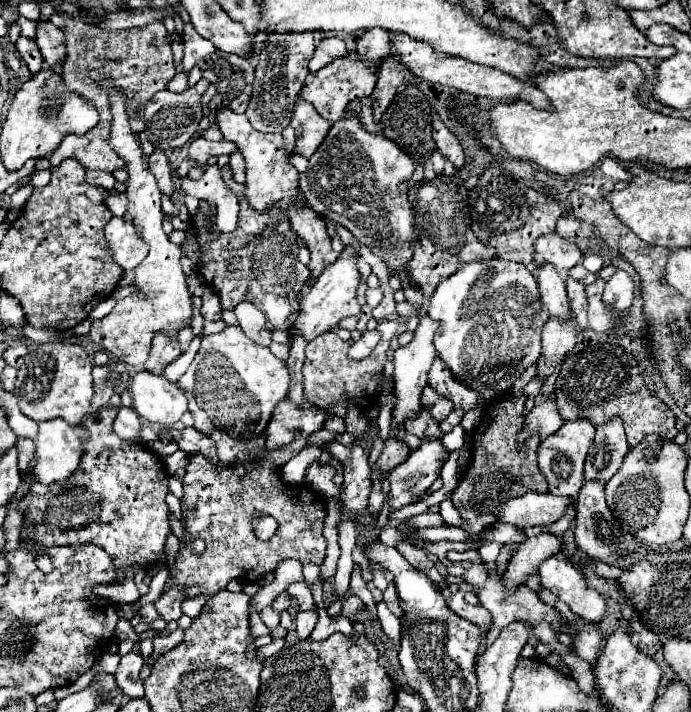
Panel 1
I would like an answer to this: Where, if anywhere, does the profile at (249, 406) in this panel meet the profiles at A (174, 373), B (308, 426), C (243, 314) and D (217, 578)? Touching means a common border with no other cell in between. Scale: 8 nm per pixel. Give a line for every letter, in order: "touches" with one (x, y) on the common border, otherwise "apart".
A: touches (192, 361)
B: touches (272, 414)
C: touches (250, 338)
D: touches (235, 439)

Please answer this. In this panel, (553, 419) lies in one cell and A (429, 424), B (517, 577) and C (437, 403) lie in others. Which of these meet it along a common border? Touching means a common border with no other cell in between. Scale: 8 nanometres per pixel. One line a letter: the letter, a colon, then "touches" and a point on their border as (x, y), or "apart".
A: apart
B: apart
C: apart

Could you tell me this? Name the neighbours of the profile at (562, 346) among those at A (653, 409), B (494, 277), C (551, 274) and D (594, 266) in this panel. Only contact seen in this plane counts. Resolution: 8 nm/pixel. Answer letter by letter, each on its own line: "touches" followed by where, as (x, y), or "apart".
A: touches (566, 356)
B: touches (540, 341)
C: touches (558, 320)
D: apart

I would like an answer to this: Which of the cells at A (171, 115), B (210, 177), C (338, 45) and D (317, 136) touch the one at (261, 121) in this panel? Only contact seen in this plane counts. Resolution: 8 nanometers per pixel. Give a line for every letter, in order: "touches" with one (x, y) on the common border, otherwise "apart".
A: apart
B: apart
C: touches (311, 57)
D: touches (293, 110)

